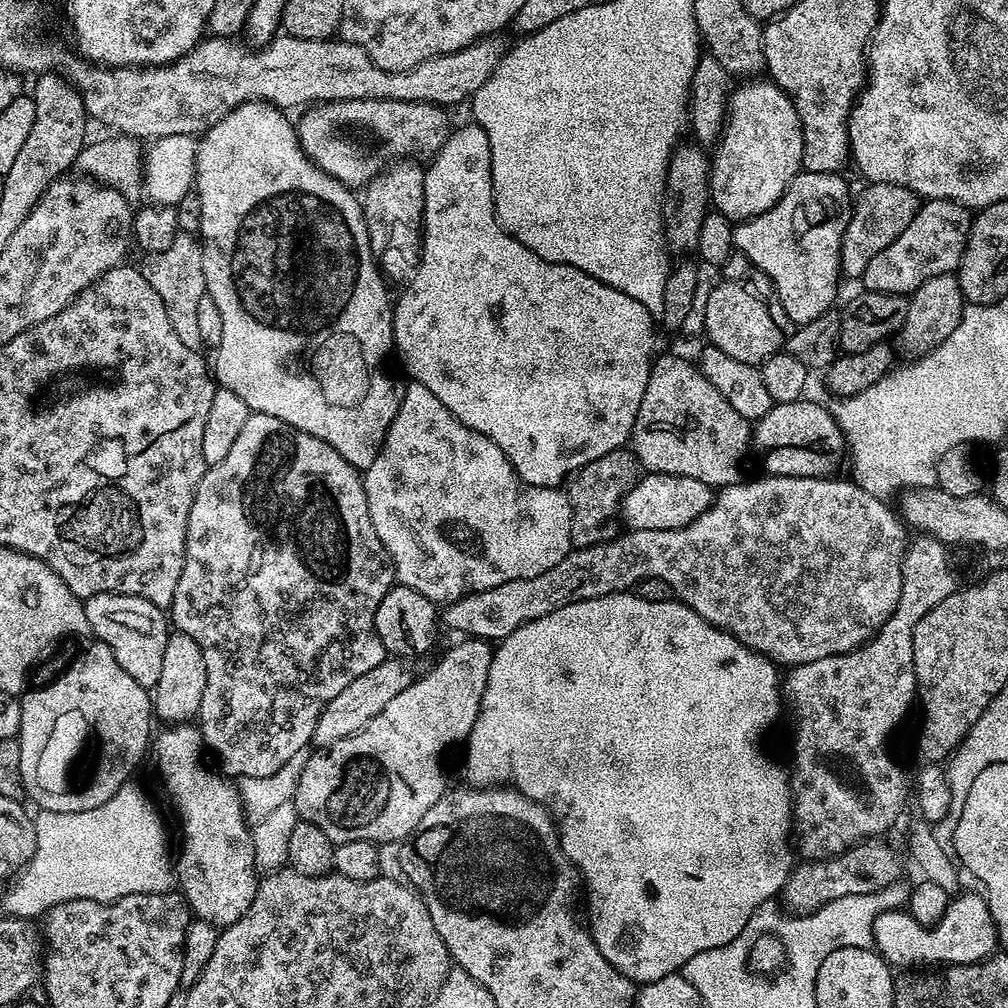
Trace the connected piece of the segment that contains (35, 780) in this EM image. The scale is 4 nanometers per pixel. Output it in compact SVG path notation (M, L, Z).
M93 639L92 645L69 666L53 684L25 691L19 697L22 710L19 742L22 750L22 782L27 799L46 812L81 812L94 810L118 794L123 784L133 779L132 771L149 751L154 736L153 697L114 658L106 642Z

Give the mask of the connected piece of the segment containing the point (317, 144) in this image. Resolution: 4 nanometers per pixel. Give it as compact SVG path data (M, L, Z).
M330 100L316 102L295 125L308 159L347 188L363 189L397 158L431 157L446 142L448 116L439 104L397 100Z

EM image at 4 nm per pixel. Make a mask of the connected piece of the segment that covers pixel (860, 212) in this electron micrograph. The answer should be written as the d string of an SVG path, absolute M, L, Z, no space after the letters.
M869 183L855 197L850 214L850 222L846 226L846 234L842 240L840 251L840 270L845 277L859 281L864 275L866 266L870 266L870 258L874 258L880 251L886 250L919 210L922 200L915 192L911 192L906 186L894 186L893 184Z

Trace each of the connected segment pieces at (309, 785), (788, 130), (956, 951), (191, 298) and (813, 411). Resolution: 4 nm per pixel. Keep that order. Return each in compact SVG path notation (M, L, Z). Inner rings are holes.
M464 638L461 641L461 644L456 644L453 648L446 649L441 654L440 661L425 676L424 673L417 675L416 681L410 686L406 686L406 690L402 690L402 694L395 696L386 706L386 710L382 710L382 714L374 717L366 728L363 728L360 732L355 732L352 736L347 736L338 742L334 742L328 748L321 748L311 753L305 769L302 770L301 777L297 779L294 803L299 819L318 826L318 830L322 830L322 834L326 834L326 838L330 838L333 845L341 844L342 842L371 840L377 846L385 846L384 844L390 843L391 840L407 841L412 833L415 832L418 822L422 822L422 814L426 814L426 810L430 810L430 806L434 806L434 802L438 802L438 798L444 795L446 791L446 785L444 785L444 755L447 754L448 747L451 744L463 745L468 739L468 735L480 713L494 651L493 645L487 640Z
M748 78L731 89L728 114L724 117L724 133L710 156L710 204L727 220L739 222L758 214L766 214L784 197L790 182L802 171L802 126L794 102L786 92L768 78Z
M968 892L965 896L957 895L949 903L946 914L936 924L919 924L906 910L883 912L876 916L872 924L872 943L875 951L879 952L889 965L900 970L912 970L917 966L947 966L950 964L977 964L979 960L987 960L998 948L998 937L994 918L988 909L987 899L983 895L975 896Z
M192 234L178 235L174 242L170 242L169 248L145 255L143 259L144 264L139 265L140 273L146 278L146 282L150 282L150 286L154 286L158 298L162 298L162 306L166 306L166 315L170 318L170 326L174 326L174 331L185 346L199 349L202 345L202 334L198 331L198 302L202 302L206 294L206 278L202 274L202 250L199 239Z
M801 398L785 404L773 403L761 420L755 421L751 447L764 463L769 476L797 476L798 478L832 478L840 463L846 460L844 435L827 407Z

